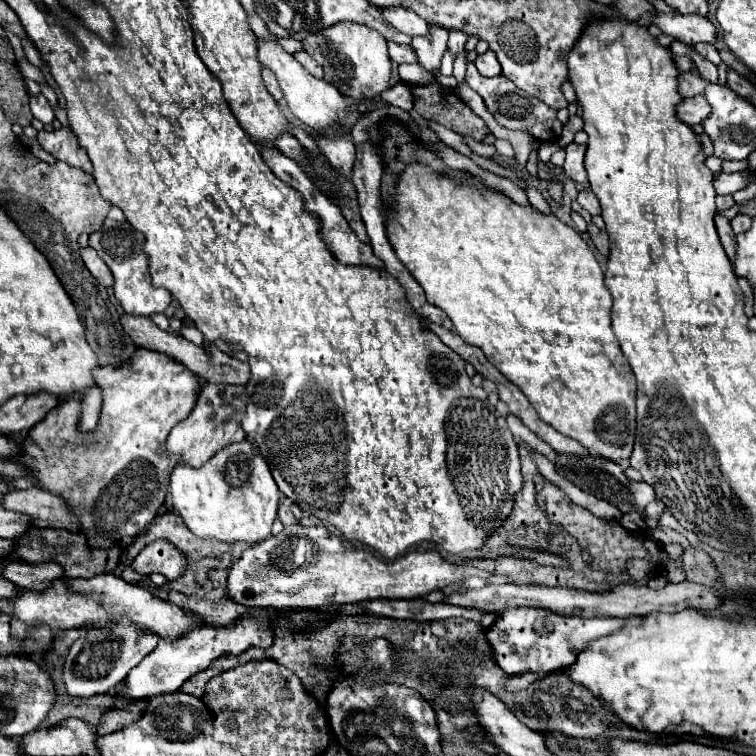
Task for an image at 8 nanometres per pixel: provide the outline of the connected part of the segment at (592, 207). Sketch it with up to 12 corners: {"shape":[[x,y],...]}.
{"shape":[[589,186],[577,194],[589,214],[601,212],[597,196]]}

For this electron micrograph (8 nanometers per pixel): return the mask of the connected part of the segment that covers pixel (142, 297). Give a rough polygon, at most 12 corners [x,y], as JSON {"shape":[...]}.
{"shape":[[105,218],[89,236],[115,276],[127,314],[151,316],[171,304],[151,284],[143,240],[129,222]]}

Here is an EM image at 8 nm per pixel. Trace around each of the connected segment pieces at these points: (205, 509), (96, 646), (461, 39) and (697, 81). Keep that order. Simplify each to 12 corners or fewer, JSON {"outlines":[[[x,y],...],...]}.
{"outlines":[[[249,440],[177,464],[175,510],[199,538],[271,536],[281,492]],[[135,624],[91,628],[65,660],[73,698],[115,688],[159,642]],[[451,28],[449,48],[459,54],[465,48],[467,34]],[[697,72],[679,76],[679,92],[683,98],[703,94],[707,80]]]}

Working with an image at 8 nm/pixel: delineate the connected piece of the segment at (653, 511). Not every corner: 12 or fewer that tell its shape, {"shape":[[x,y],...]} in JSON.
{"shape":[[661,500],[653,502],[645,508],[649,514],[647,528],[655,528],[657,516],[665,510]]}

